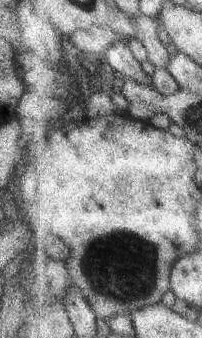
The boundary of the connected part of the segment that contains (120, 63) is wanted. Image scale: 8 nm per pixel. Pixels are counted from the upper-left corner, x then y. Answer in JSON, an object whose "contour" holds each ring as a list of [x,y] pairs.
{"contour":[[[116,41],[103,56],[102,61],[109,64],[112,74],[123,76],[125,80],[132,79],[146,87],[153,87],[152,77],[144,73],[142,63],[132,54],[127,43]]]}

